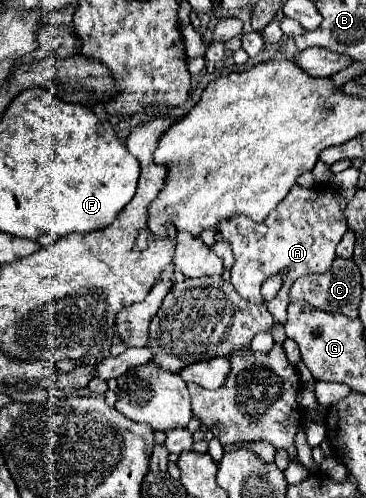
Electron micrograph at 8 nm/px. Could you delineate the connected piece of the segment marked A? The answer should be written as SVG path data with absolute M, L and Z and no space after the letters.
M321 183L315 187L293 185L289 195L277 205L277 209L273 209L273 213L269 213L267 221L255 223L249 221L249 217L231 217L221 221L221 225L217 227L217 231L233 249L235 263L231 267L231 283L243 299L257 305L263 303L259 291L261 283L275 273L285 273L283 287L277 297L265 301L269 313L279 323L287 321L289 289L293 281L309 273L325 273L335 259L337 243L349 231L335 195L337 191L329 183Z

